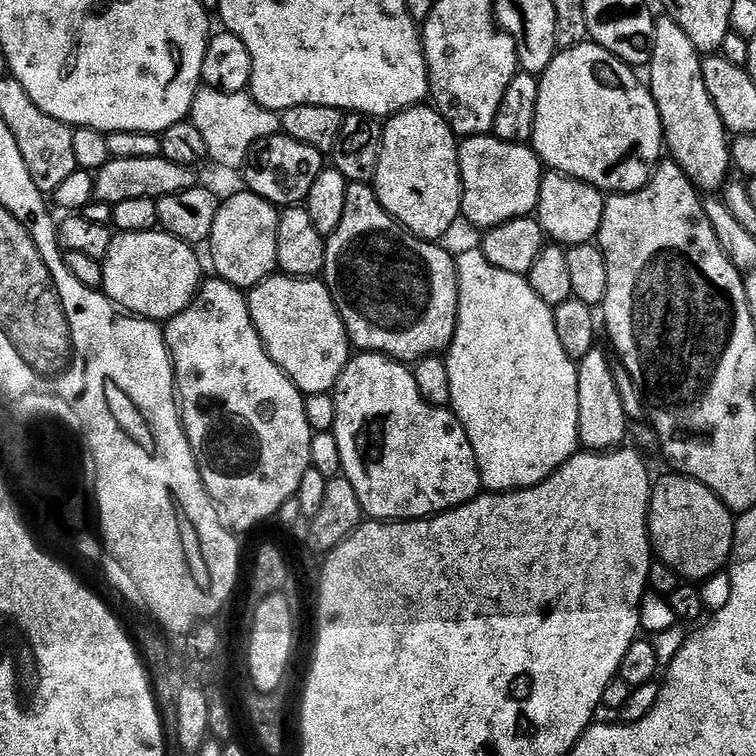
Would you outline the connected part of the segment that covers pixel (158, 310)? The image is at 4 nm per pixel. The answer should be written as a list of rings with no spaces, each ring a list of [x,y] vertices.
[[[122,232],[112,237],[112,245],[102,261],[102,291],[117,309],[137,318],[167,322],[192,308],[202,288],[197,249],[174,238],[169,232]]]

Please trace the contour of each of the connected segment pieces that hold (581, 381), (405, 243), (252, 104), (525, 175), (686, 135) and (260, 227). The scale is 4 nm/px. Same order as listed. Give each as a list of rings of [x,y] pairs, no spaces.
[[[595,346],[590,350],[583,360],[579,361],[578,364],[578,416],[580,418],[580,443],[585,449],[588,450],[616,450],[625,443],[624,435],[628,432],[628,412],[624,409],[624,400],[620,397],[620,388],[616,385],[616,376],[612,373],[612,364],[608,361],[608,356],[603,352],[600,346]]]
[[[349,183],[342,222],[338,222],[338,230],[327,237],[324,246],[322,279],[348,331],[349,341],[355,347],[357,344],[357,349],[379,352],[401,362],[415,362],[443,353],[451,345],[456,333],[460,283],[456,281],[453,253],[440,247],[444,246],[421,240],[401,228],[380,205],[372,184]]]
[[[207,86],[201,87],[197,92],[192,103],[190,120],[198,126],[198,130],[202,130],[202,138],[206,138],[208,160],[236,170],[243,169],[255,144],[281,131],[280,116],[264,108],[247,91],[218,92]]]
[[[494,134],[469,136],[460,144],[460,211],[481,230],[531,217],[540,201],[542,161],[528,144],[511,144]]]
[[[675,26],[657,27],[656,45],[650,65],[650,71],[652,71],[650,91],[658,106],[660,125],[664,128],[664,143],[667,151],[672,151],[671,159],[688,175],[689,180],[696,185],[697,189],[718,188],[720,190],[725,187],[730,176],[728,175],[728,172],[730,173],[730,136],[707,92],[701,61],[702,54],[694,46],[694,42],[690,42],[686,30]]]
[[[247,190],[236,192],[216,210],[214,230],[210,237],[215,275],[241,290],[251,290],[277,271],[278,222],[277,205],[266,202]]]

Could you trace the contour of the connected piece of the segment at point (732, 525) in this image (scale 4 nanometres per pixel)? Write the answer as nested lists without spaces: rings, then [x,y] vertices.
[[[683,474],[671,475],[661,480],[659,477],[652,490],[652,505],[648,507],[652,547],[658,560],[672,568],[678,577],[703,582],[729,563],[736,542],[736,520],[705,484]]]

